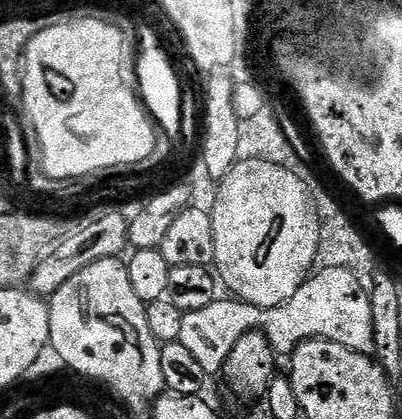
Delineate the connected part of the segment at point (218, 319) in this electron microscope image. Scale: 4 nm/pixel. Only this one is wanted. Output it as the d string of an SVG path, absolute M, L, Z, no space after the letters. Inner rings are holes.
M329 268L315 271L310 279L303 282L301 289L297 289L297 293L293 293L293 297L289 297L289 301L285 301L279 307L258 307L244 303L242 299L226 298L217 297L212 303L205 305L205 309L186 312L181 321L181 337L178 343L189 349L189 353L204 369L207 377L218 376L222 372L223 363L233 352L237 341L250 331L262 332L271 343L276 356L279 357L290 356L291 352L298 349L300 343L310 339L333 341L337 345L345 345L362 355L374 356L375 354L373 310L370 309L371 296L365 289L361 289L357 277L349 269Z

